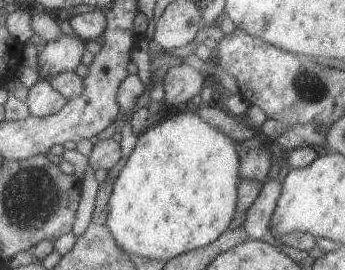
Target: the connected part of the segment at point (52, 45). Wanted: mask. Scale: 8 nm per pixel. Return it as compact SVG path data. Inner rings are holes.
M64 35L60 40L48 42L41 51L42 63L40 80L48 80L53 76L76 70L86 50L84 42L78 36Z

